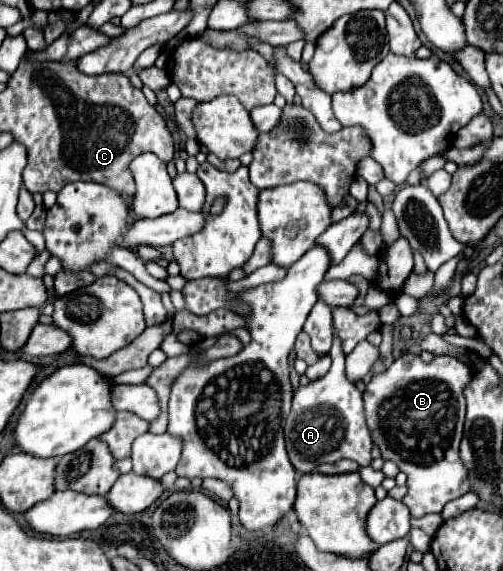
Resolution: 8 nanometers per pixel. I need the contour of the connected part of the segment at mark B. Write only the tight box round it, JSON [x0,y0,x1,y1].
[363,353,473,517]

